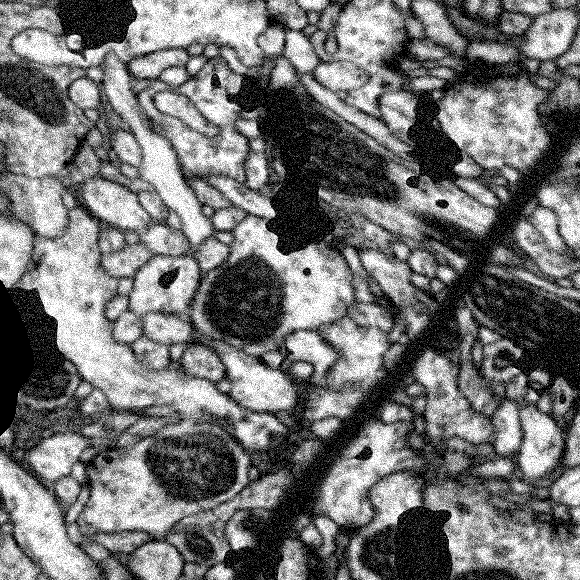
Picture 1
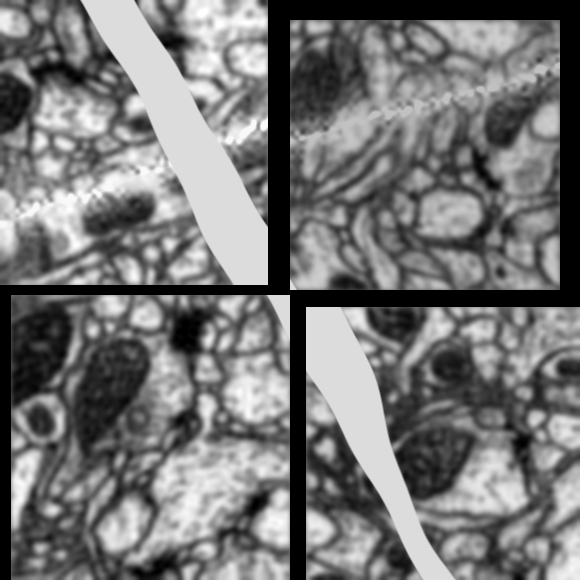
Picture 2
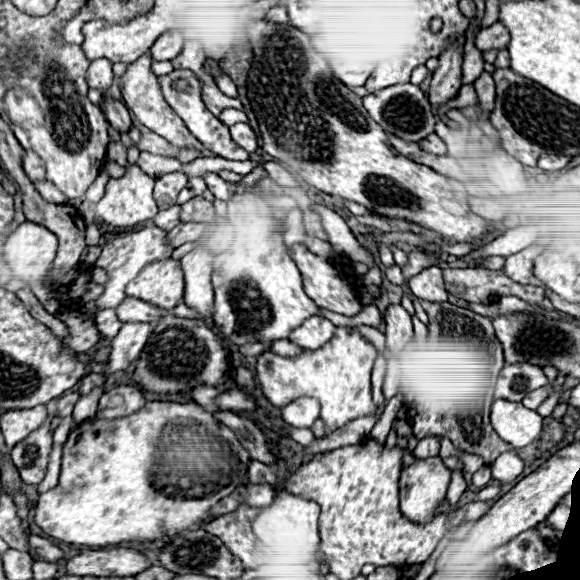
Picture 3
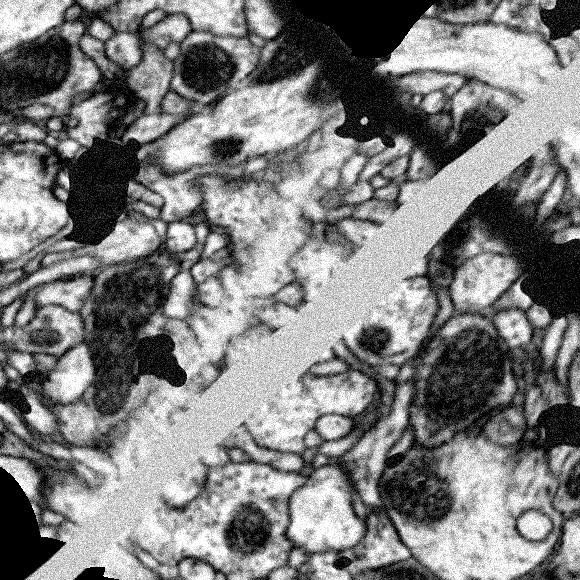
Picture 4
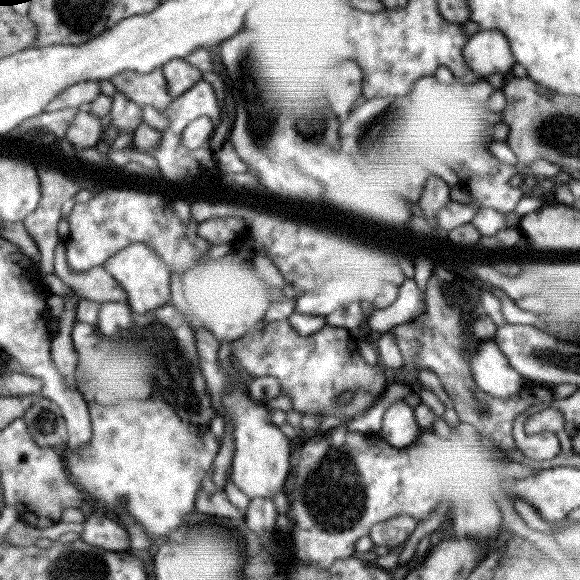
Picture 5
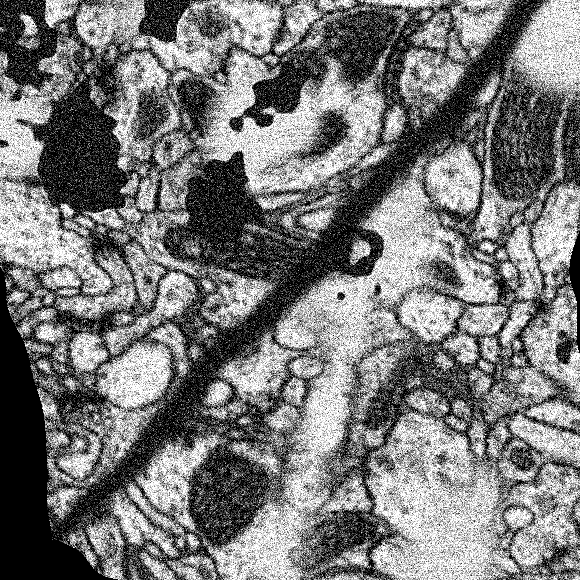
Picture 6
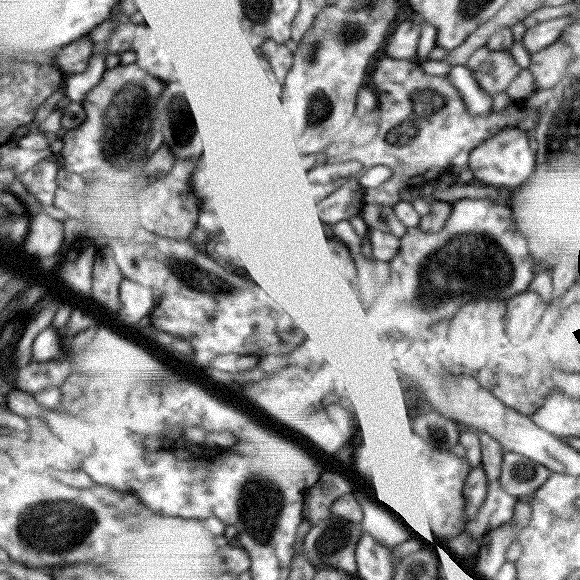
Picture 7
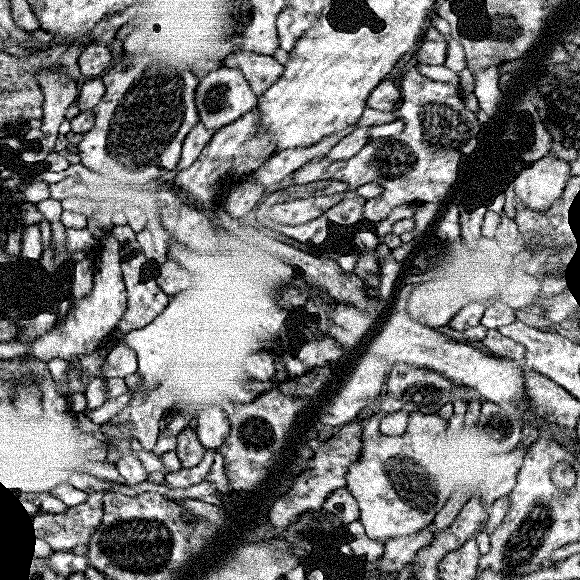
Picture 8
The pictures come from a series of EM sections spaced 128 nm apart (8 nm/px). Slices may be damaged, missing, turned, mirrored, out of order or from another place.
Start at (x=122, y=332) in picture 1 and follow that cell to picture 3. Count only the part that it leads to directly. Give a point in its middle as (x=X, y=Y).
(x=107, y=325)

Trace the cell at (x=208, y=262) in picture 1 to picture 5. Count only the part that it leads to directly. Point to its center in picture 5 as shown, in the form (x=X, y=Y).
(x=218, y=232)

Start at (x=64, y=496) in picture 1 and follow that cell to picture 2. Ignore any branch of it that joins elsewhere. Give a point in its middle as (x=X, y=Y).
(x=547, y=457)

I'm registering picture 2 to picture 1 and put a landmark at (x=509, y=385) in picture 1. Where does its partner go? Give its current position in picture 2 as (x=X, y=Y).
(x=35, y=457)

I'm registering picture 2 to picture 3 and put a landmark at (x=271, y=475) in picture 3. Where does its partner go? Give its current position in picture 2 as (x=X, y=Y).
(x=330, y=479)

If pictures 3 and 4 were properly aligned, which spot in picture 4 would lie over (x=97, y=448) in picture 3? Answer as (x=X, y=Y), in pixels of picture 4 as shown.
(x=516, y=479)

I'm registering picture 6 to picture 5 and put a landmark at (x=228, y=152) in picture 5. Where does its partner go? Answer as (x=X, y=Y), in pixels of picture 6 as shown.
(x=392, y=132)

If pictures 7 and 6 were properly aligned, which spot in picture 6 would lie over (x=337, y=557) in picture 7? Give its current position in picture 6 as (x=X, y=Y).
(x=339, y=553)

